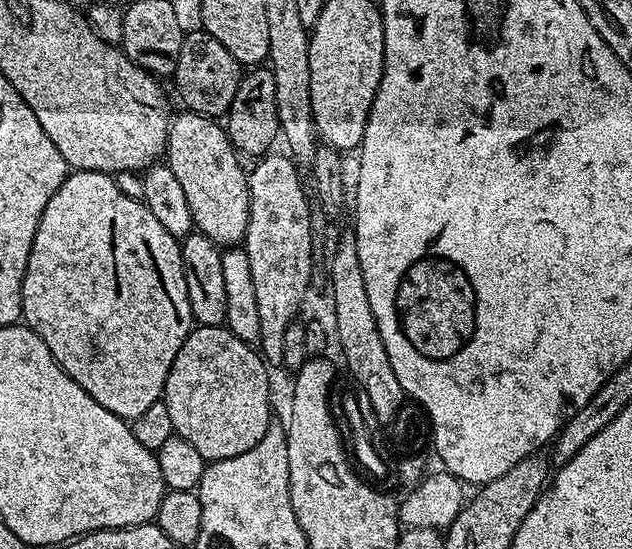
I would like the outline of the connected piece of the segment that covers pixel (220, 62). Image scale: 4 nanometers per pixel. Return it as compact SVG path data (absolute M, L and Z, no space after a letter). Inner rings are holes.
M203 31L185 32L182 39L182 51L178 51L178 63L174 74L176 93L184 100L183 108L193 113L201 113L203 117L220 119L227 114L234 103L234 95L238 95L242 66L214 35Z

